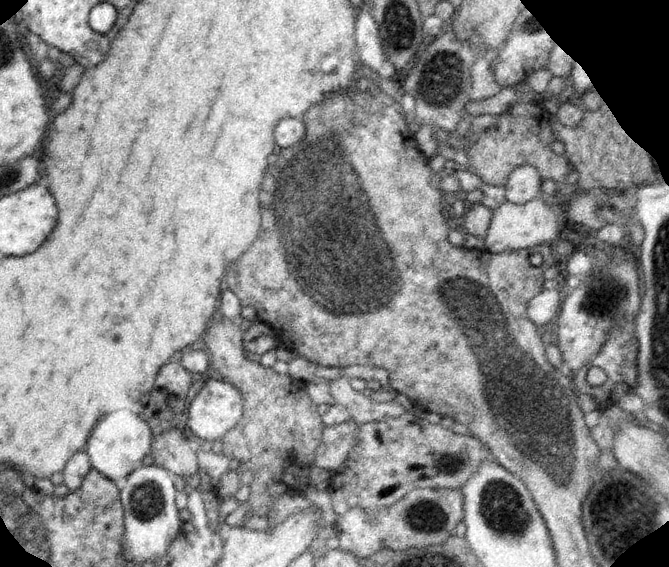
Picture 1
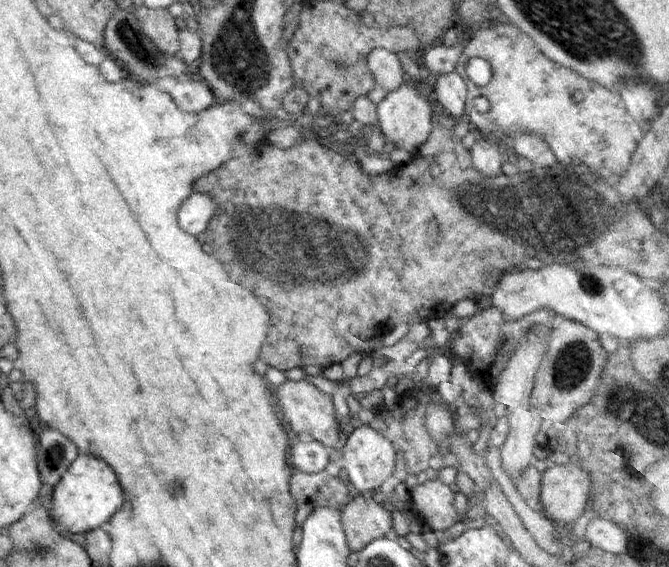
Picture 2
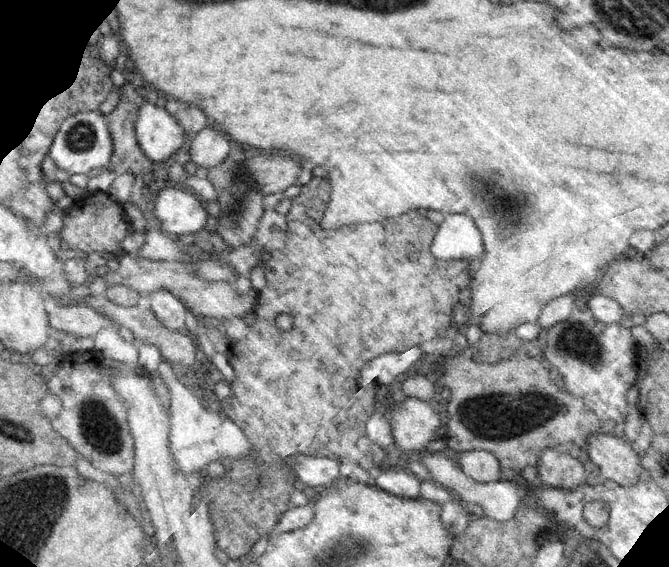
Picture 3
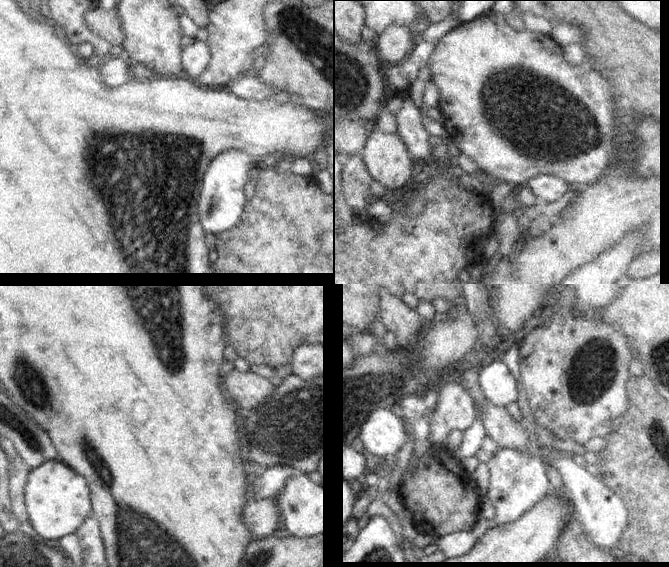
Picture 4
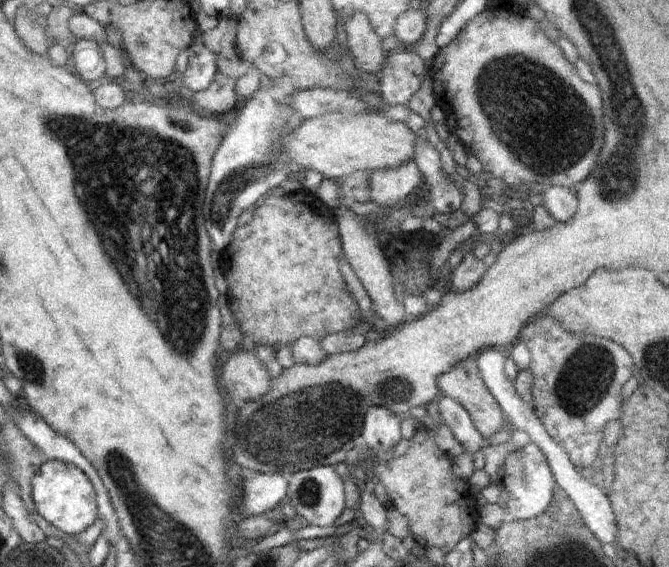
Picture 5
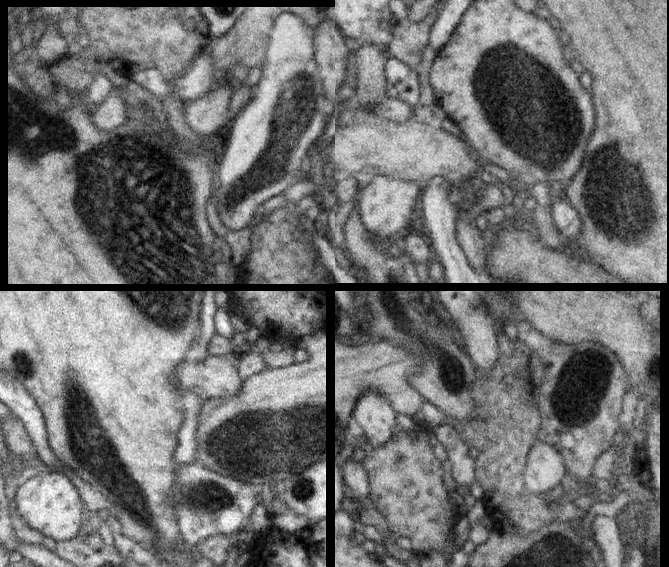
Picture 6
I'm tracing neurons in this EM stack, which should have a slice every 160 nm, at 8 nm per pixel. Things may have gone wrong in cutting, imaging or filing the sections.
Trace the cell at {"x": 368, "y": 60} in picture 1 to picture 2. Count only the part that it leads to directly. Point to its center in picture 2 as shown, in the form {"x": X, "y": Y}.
{"x": 191, "y": 94}

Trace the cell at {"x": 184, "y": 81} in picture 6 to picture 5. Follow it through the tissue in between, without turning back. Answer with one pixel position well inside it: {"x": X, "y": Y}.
{"x": 202, "y": 68}

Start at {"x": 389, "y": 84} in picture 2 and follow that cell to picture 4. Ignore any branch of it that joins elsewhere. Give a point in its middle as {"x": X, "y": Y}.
{"x": 393, "y": 45}

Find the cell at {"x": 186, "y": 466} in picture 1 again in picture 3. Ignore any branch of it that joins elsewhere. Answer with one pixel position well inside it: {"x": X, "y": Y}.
{"x": 127, "y": 158}

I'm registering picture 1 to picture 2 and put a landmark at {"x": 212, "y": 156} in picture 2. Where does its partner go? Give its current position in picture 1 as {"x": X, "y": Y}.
{"x": 355, "y": 116}

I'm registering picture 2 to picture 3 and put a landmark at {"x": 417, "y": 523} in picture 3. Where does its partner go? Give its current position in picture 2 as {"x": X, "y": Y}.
{"x": 473, "y": 69}

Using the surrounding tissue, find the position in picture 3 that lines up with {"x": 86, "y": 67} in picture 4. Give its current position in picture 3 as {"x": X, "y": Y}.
{"x": 656, "y": 213}

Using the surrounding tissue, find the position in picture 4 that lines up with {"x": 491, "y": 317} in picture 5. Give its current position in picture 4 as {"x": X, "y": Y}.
{"x": 499, "y": 312}

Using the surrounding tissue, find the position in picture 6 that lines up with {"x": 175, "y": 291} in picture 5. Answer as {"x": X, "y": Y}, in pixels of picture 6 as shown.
{"x": 166, "y": 298}

